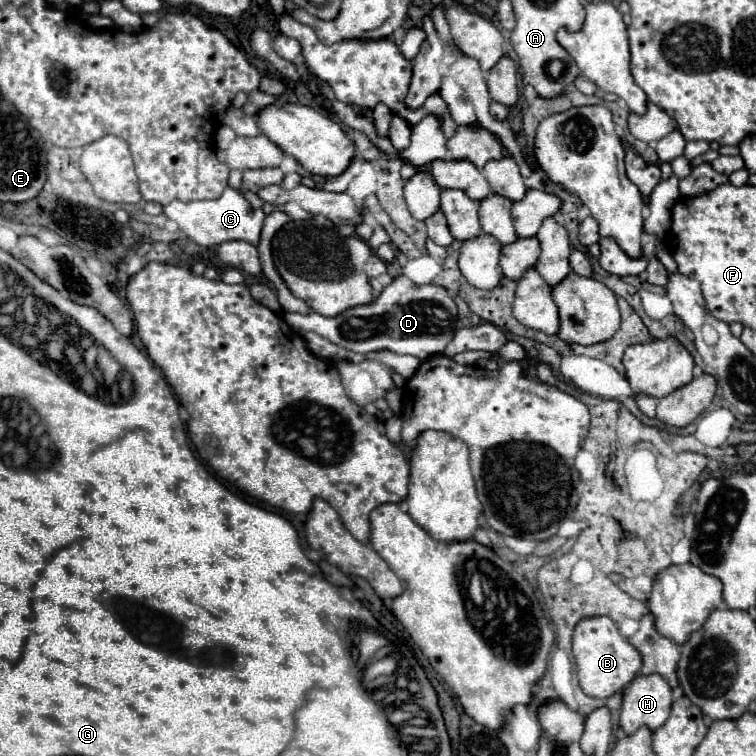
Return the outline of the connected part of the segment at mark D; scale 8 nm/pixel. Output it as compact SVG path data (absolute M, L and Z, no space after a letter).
M398 276L372 304L350 308L334 318L318 312L306 316L286 312L284 318L296 332L316 332L352 352L366 354L372 350L392 350L396 354L412 354L424 360L432 354L442 354L446 344L452 340L458 324L458 308L446 288L436 284L418 286L410 278Z

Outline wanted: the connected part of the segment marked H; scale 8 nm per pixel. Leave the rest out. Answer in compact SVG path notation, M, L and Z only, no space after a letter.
M638 674L624 688L620 726L626 734L636 732L640 726L656 730L668 720L672 706L672 688L662 676Z

